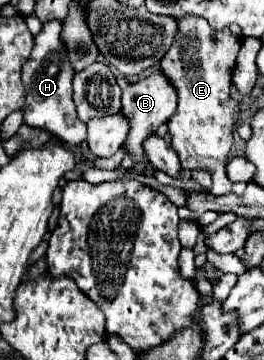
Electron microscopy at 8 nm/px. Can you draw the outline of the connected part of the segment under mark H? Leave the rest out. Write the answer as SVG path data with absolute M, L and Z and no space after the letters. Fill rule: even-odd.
M49 21L43 31L35 37L35 47L23 65L21 79L25 85L25 107L23 107L23 125L39 127L49 131L59 141L69 147L77 147L87 139L87 125L79 121L73 103L73 69L67 57L67 49L61 45L61 21Z

